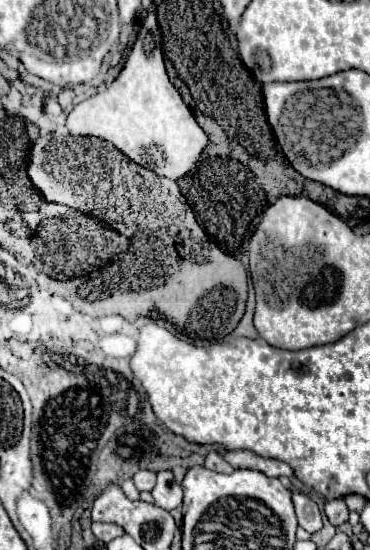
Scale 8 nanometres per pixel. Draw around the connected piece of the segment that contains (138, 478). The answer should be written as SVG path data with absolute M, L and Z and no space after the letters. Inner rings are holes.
M138 471L132 479L134 479L134 485L138 487L138 491L152 491L154 483L156 483L156 473L154 471Z

